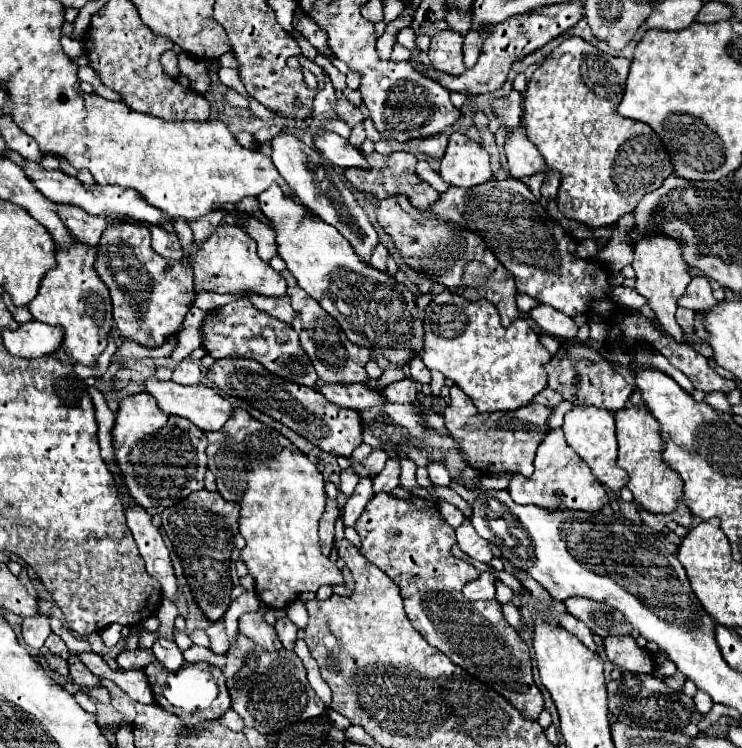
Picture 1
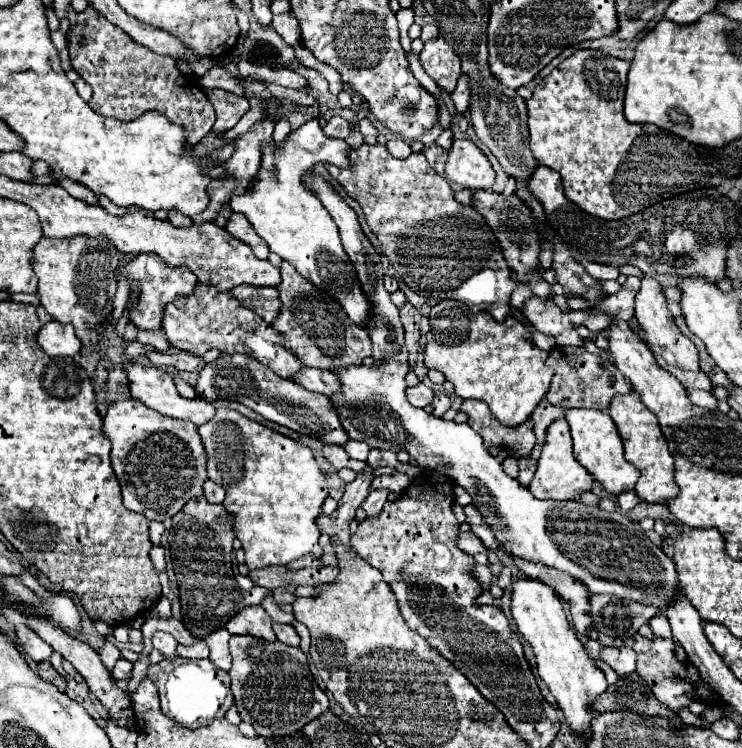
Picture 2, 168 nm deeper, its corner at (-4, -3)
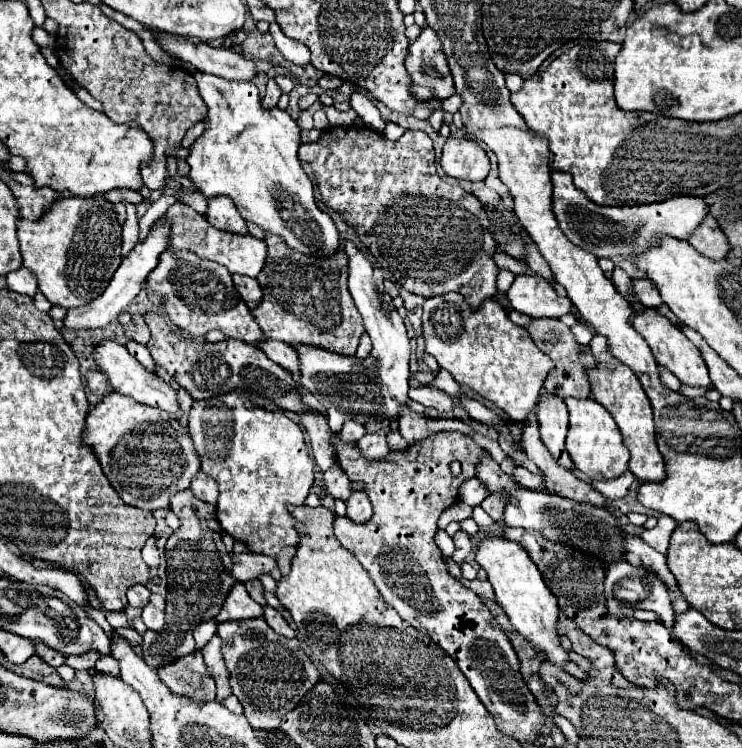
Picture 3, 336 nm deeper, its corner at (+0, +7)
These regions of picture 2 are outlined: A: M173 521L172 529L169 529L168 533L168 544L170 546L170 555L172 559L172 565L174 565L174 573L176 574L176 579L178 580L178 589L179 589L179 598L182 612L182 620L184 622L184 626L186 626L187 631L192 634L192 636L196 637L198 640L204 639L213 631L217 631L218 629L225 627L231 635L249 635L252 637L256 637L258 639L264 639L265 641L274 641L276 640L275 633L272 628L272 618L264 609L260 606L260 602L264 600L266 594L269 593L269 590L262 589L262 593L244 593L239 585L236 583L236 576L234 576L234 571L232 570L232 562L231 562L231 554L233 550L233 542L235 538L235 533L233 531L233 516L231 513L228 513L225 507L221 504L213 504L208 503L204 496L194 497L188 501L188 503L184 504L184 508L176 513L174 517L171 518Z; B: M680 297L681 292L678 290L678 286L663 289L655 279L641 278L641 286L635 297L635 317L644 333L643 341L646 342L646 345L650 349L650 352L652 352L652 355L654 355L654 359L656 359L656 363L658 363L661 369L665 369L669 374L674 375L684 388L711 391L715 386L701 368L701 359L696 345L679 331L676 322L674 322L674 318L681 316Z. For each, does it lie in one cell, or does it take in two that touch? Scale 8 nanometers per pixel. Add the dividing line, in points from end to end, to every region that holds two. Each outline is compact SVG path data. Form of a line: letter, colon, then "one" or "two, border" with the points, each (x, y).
A: two, border (259, 605), (249, 604), (244, 606), (225, 626)
B: two, border (663, 289), (667, 309), (675, 317)

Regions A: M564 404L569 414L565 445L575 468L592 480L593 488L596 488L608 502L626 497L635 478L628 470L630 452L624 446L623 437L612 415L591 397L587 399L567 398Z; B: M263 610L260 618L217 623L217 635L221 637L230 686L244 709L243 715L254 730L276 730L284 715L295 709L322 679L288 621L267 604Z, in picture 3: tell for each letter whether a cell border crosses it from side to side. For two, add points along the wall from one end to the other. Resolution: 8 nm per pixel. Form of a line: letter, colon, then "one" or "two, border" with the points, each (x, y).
A: two, border (627, 470), (615, 478), (592, 481)
B: two, border (262, 618), (275, 632), (288, 638), (294, 638)

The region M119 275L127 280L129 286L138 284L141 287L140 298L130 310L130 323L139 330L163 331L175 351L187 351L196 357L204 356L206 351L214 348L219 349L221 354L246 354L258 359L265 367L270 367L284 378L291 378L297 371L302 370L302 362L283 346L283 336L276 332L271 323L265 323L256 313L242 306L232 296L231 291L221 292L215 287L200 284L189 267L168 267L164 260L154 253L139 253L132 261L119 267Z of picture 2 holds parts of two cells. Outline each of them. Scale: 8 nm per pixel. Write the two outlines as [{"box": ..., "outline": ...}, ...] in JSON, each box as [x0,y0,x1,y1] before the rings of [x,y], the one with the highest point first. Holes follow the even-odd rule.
[{"box":[119,253,199,331],"outline":[[[154,253],[137,254],[132,261],[119,267],[119,275],[127,280],[129,286],[138,284],[141,287],[140,298],[131,308],[129,314],[130,323],[139,330],[162,331],[162,318],[168,303],[191,294],[191,291],[199,283],[196,275],[190,271],[189,267],[168,267],[168,265],[165,265],[164,260]]]},{"box":[162,283,302,378],"outline":[[[197,283],[191,294],[174,299],[174,302],[168,303],[162,318],[162,331],[165,334],[170,345],[175,351],[182,350],[196,357],[204,356],[209,349],[219,349],[221,354],[246,354],[258,359],[265,367],[270,367],[277,375],[284,378],[291,378],[302,370],[302,362],[295,354],[288,351],[282,344],[283,336],[276,332],[276,328],[271,323],[265,323],[264,319],[256,315],[253,311],[242,306],[231,291],[217,291],[215,287],[207,284]]]}]

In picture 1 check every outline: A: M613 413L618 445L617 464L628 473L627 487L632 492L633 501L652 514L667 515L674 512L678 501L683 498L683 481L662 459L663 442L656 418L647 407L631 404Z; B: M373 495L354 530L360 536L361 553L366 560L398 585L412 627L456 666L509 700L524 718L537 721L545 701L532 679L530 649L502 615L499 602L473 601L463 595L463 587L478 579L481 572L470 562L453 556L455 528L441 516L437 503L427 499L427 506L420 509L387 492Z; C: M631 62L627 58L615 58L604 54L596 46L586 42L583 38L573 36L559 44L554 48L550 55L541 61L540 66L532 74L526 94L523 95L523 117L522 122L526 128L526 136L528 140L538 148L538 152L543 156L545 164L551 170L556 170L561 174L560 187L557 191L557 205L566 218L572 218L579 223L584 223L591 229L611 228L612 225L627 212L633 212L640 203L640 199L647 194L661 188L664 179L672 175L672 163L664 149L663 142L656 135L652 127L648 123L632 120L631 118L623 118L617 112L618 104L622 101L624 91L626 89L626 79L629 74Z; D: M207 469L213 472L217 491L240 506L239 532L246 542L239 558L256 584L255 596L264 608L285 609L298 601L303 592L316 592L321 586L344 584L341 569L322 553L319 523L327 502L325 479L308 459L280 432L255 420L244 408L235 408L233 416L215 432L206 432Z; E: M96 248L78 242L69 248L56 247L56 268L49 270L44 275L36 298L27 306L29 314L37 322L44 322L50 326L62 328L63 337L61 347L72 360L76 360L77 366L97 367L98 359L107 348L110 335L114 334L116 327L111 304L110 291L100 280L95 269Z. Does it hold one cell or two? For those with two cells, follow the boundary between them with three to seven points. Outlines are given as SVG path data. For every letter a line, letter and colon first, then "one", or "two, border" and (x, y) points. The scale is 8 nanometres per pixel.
A: one
B: one
C: one
D: one
E: one

